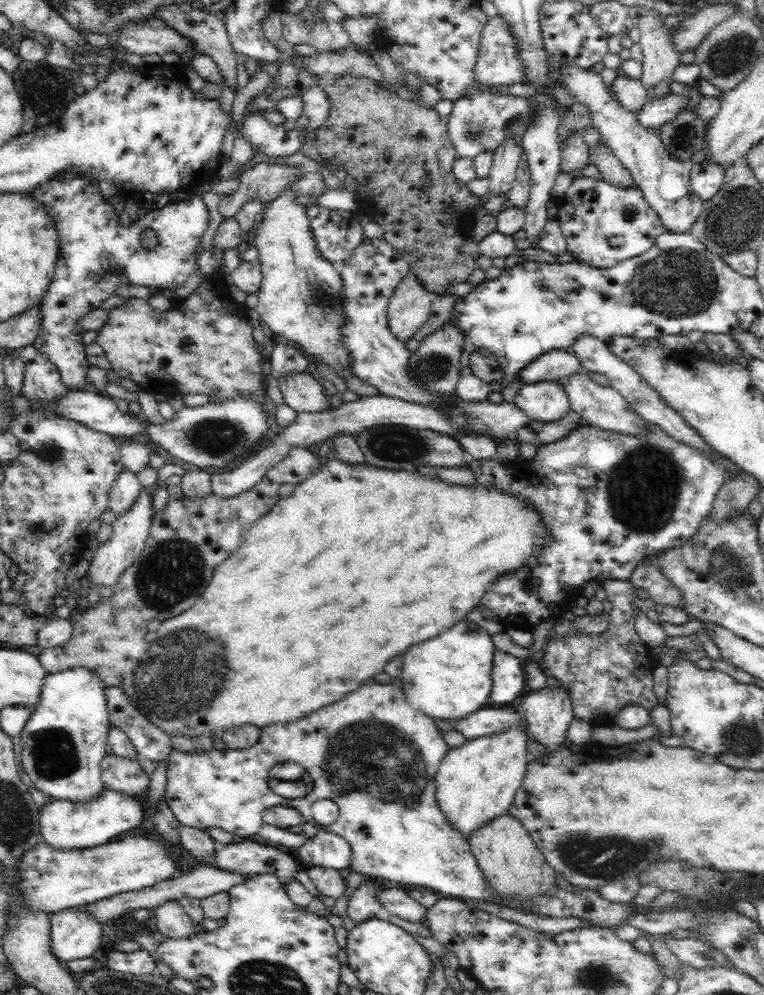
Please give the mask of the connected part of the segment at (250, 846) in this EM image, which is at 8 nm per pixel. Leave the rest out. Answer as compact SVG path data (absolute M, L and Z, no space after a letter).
M259 839L219 846L212 867L242 875L274 874L288 886L295 880L296 864L290 854Z

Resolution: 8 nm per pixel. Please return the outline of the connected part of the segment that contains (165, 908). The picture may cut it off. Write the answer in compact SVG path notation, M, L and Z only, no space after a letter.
M179 901L164 902L154 909L154 926L165 938L184 939L196 933L194 922Z

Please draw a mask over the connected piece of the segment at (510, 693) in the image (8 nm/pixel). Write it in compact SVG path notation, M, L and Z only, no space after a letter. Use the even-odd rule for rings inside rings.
M494 648L492 677L492 702L512 704L512 700L519 699L520 692L524 690L525 670L520 660L505 651Z

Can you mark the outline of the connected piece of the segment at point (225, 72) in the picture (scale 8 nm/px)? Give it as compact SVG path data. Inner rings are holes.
M181 4L162 7L157 14L170 28L173 28L178 34L185 36L196 45L200 54L209 55L218 65L226 84L235 90L236 88L236 58L235 51L229 42L225 22L217 15L208 13L205 9L194 8L193 5Z

